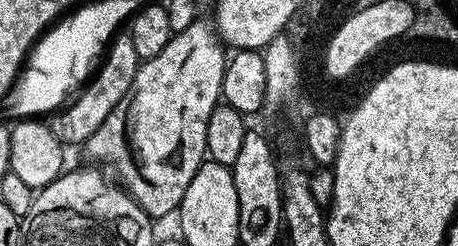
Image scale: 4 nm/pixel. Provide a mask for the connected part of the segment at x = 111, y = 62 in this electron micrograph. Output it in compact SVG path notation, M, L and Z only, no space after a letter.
M119 33L109 43L108 49L105 51L104 57L100 62L100 70L102 66L102 86L96 87L91 94L84 95L79 102L71 101L65 108L59 109L51 117L55 118L49 119L50 131L63 144L70 145L71 142L72 145L81 147L90 139L92 132L96 132L96 128L100 128L102 121L110 114L110 109L125 99L126 94L132 88L132 80L136 76L139 65L140 59L136 56L136 47L132 45L129 33Z

